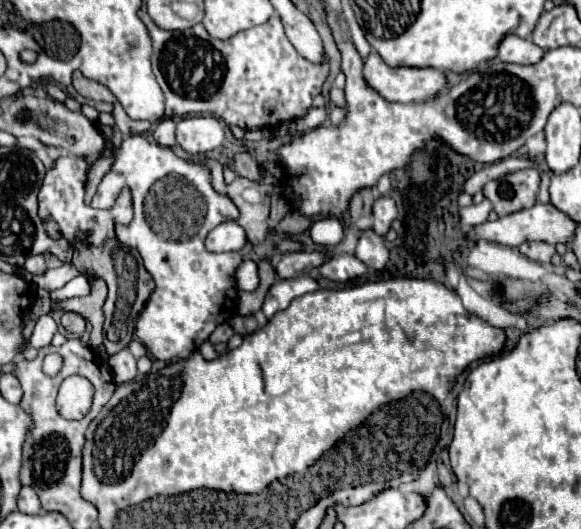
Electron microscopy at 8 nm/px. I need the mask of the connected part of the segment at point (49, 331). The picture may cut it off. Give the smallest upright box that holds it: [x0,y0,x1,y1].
[29,314,57,348]

